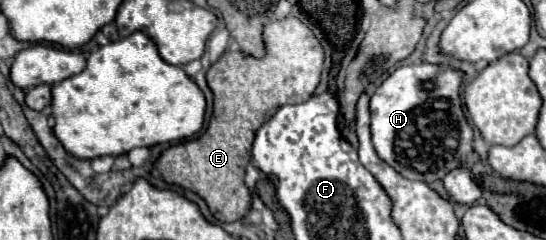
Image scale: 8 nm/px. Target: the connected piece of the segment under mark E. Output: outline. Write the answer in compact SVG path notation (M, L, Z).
M286 17L282 21L270 21L264 25L262 35L264 35L264 47L266 47L266 55L262 59L250 59L240 51L236 53L226 51L208 69L206 81L214 93L214 113L206 131L198 139L190 139L186 143L164 149L160 157L154 161L154 169L160 171L162 179L168 185L174 183L182 189L190 189L196 195L200 195L208 203L210 213L218 219L218 223L238 221L250 211L250 191L244 185L244 169L250 163L250 147L258 127L262 127L262 123L268 121L278 107L286 103L296 105L310 99L320 81L320 71L324 63L322 47L318 47L318 39L310 35L310 29L300 19Z

